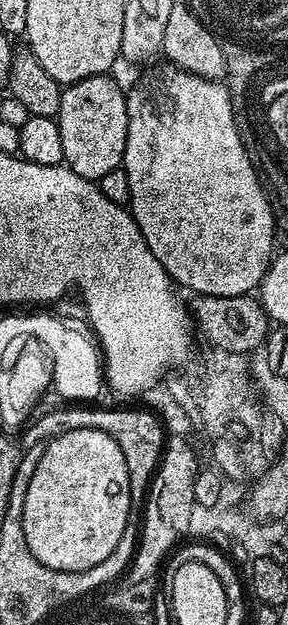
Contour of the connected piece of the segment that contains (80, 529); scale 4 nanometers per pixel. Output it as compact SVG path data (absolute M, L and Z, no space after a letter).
M98 429L67 431L46 444L43 457L27 486L22 511L27 547L39 563L58 573L87 571L95 567L95 563L103 563L103 559L115 551L119 539L123 539L123 527L127 527L130 507L127 463L123 459L123 451L119 451L119 443Z

